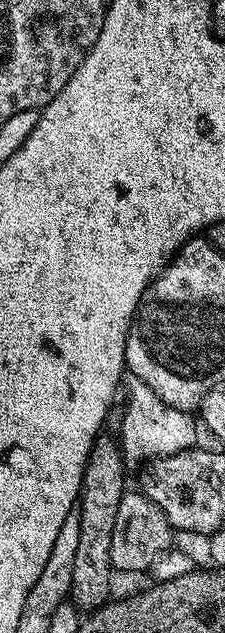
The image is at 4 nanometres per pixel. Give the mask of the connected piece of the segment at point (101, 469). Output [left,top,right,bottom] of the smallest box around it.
[70,434,126,610]

